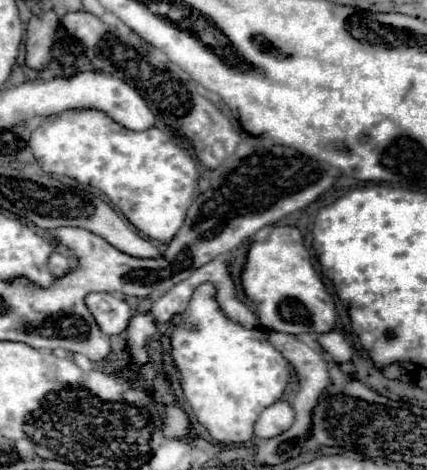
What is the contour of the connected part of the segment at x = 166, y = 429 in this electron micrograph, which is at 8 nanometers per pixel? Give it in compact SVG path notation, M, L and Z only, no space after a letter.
M163 405L161 409L161 421L163 421L163 437L165 439L187 439L191 435L191 423L187 413L177 405Z

